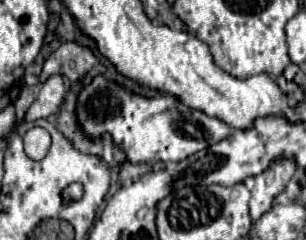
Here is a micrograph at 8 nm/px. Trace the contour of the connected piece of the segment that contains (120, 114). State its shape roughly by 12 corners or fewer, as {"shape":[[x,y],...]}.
{"shape":[[105,76],[77,98],[87,136],[131,162],[179,162],[231,134],[169,94]]}

